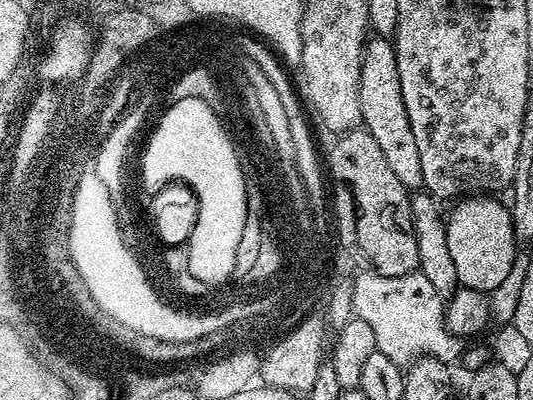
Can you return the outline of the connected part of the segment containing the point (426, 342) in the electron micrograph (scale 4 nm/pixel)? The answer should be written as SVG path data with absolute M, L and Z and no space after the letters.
M359 271L350 284L354 318L366 321L377 337L377 349L401 368L406 368L422 355L431 355L448 365L465 354L464 340L447 327L445 299L423 274L381 277L377 273Z

